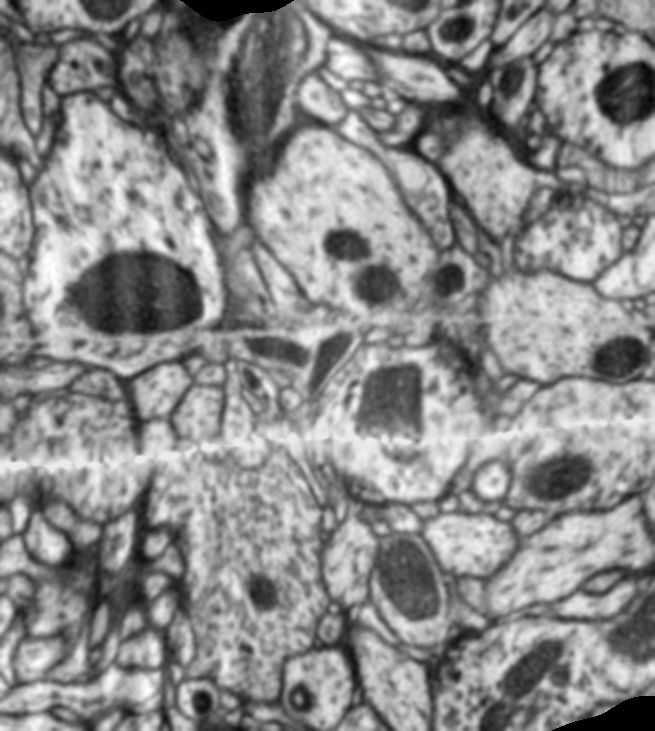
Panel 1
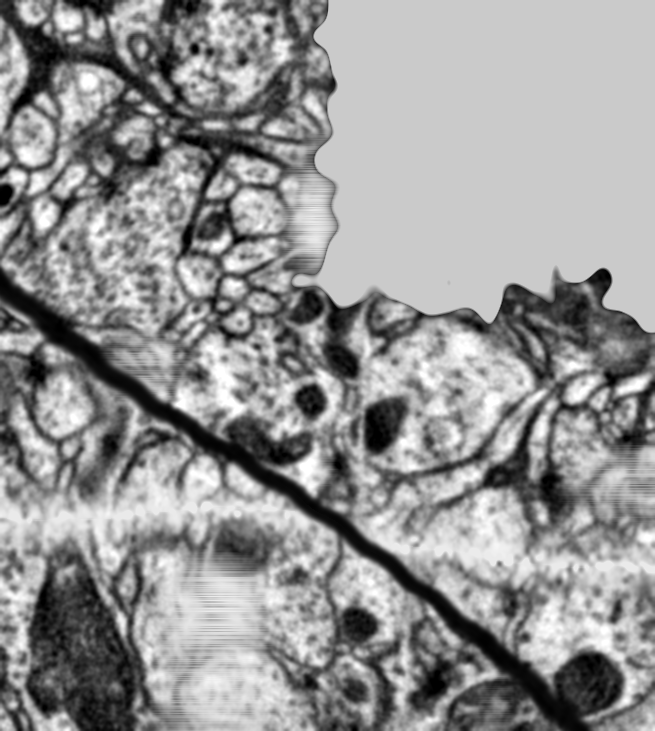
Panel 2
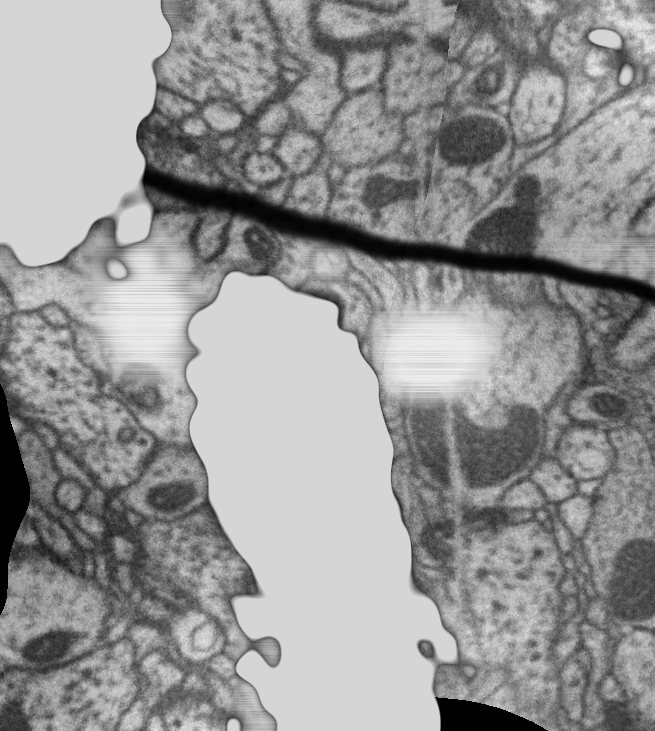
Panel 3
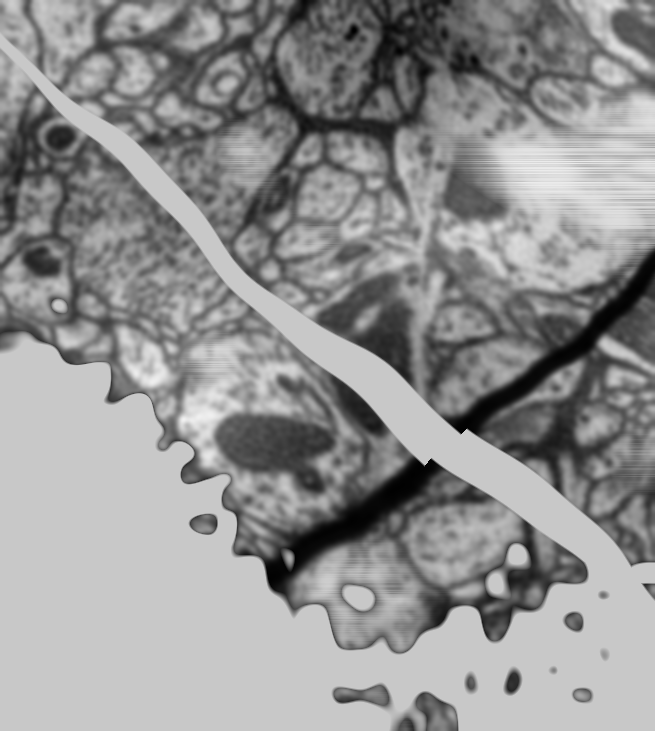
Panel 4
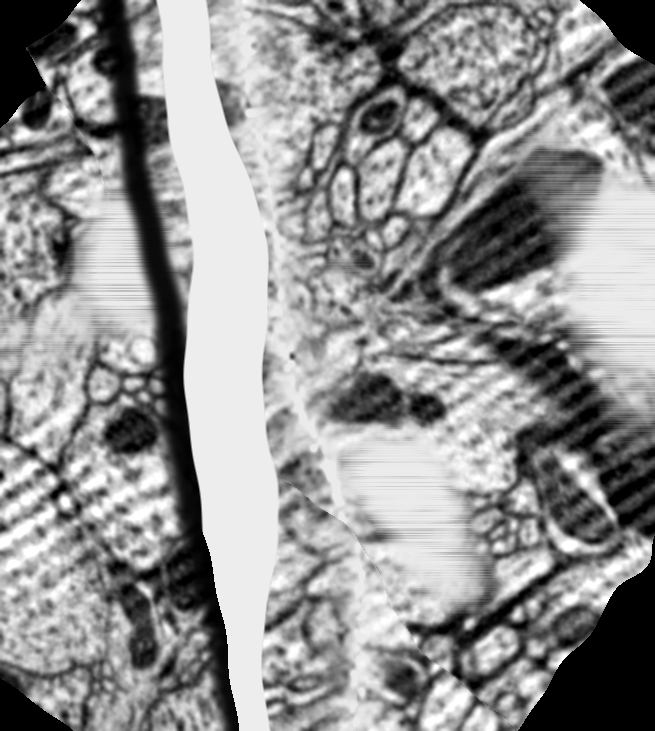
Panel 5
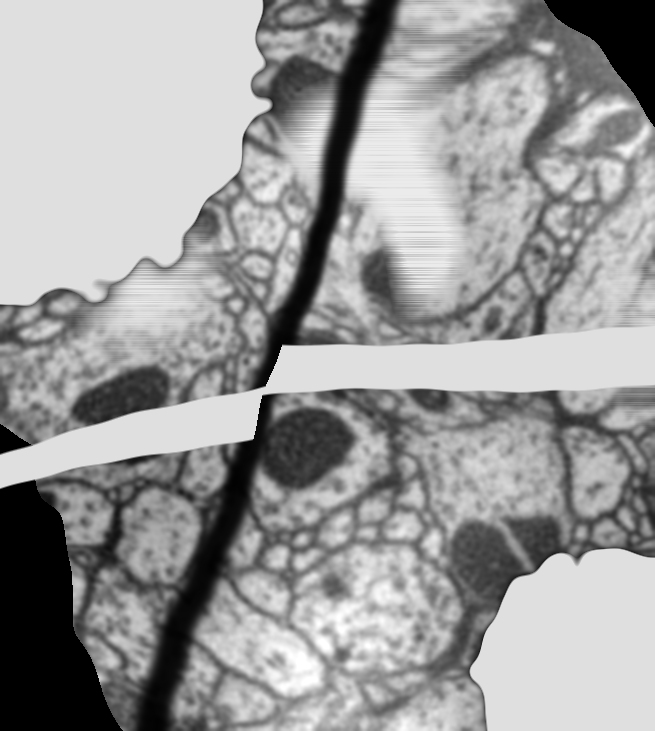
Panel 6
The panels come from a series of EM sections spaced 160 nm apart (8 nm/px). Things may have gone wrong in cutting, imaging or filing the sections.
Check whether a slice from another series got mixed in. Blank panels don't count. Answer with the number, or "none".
none

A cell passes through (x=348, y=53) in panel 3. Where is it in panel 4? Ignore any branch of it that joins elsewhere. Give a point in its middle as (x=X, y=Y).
(x=308, y=151)

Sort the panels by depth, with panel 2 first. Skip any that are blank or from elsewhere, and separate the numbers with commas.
2, 4, 1, 5, 6, 3

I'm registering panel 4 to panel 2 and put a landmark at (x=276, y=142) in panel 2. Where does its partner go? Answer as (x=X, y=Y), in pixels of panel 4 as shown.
(x=356, y=126)

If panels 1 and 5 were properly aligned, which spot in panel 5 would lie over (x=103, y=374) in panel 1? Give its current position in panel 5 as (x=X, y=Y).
(x=497, y=126)

